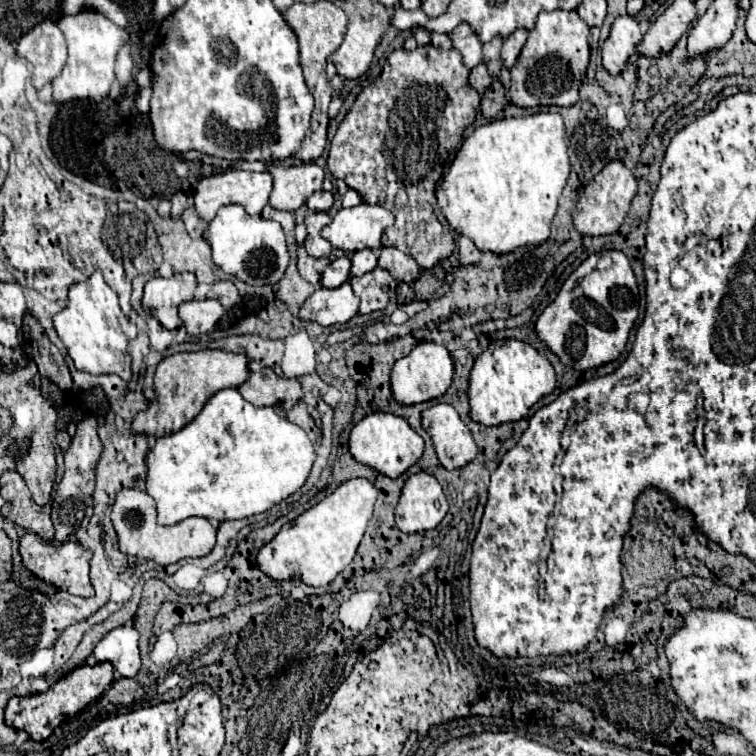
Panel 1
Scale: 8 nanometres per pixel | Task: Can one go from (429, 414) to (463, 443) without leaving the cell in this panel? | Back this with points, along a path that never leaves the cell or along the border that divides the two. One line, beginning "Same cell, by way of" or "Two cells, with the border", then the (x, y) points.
Same cell, by way of (441, 432), (457, 441)

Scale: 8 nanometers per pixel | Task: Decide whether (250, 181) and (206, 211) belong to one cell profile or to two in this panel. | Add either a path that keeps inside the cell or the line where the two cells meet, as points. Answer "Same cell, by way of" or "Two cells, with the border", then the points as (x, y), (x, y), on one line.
Same cell, by way of (231, 192)

